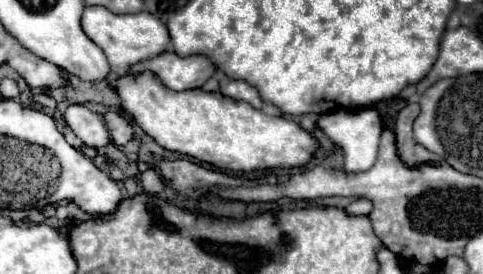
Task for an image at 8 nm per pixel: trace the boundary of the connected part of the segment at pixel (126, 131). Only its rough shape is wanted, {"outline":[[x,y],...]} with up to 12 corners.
{"outline":[[107,113],[111,139],[125,145],[133,131],[123,113]]}

